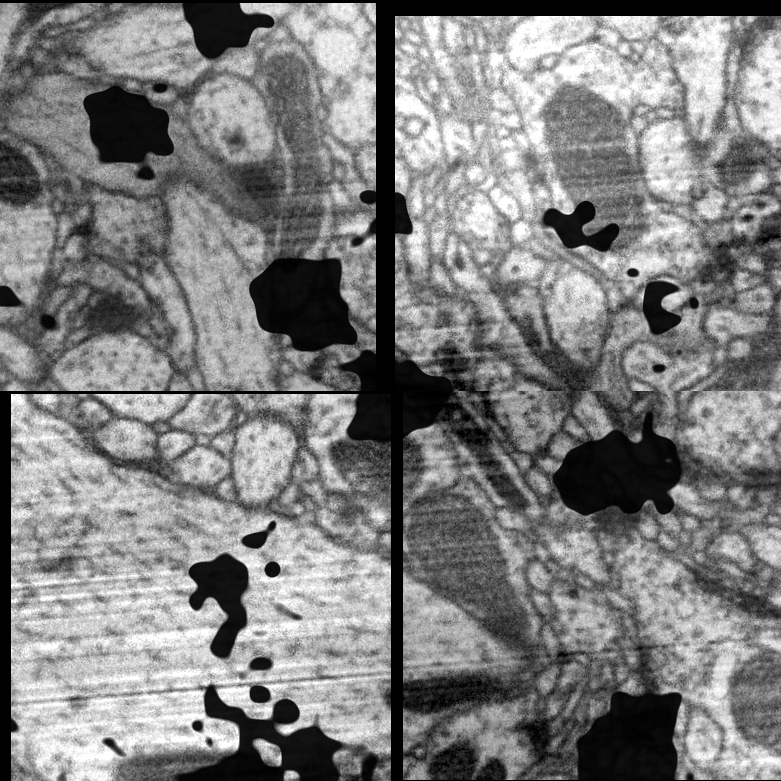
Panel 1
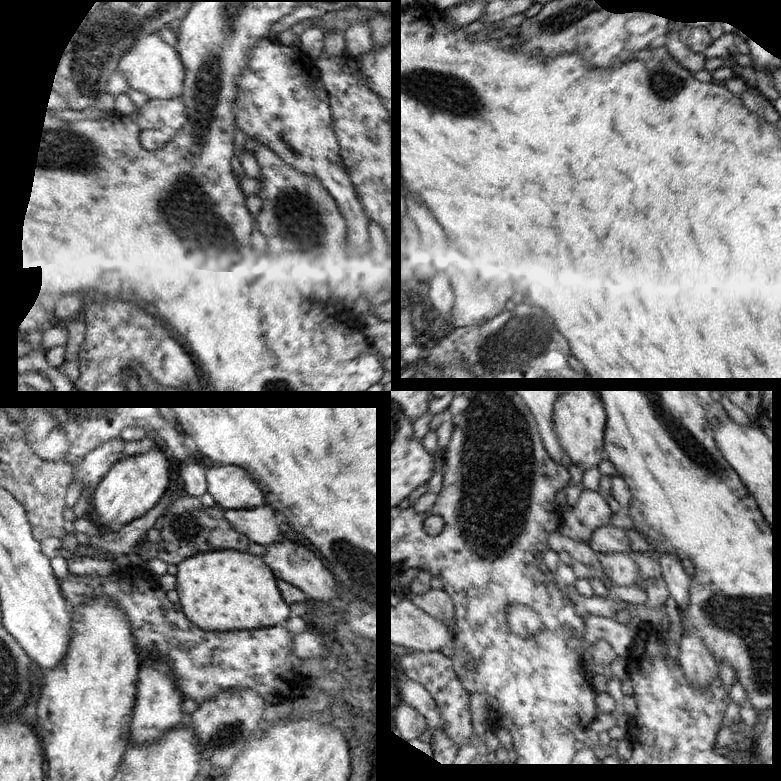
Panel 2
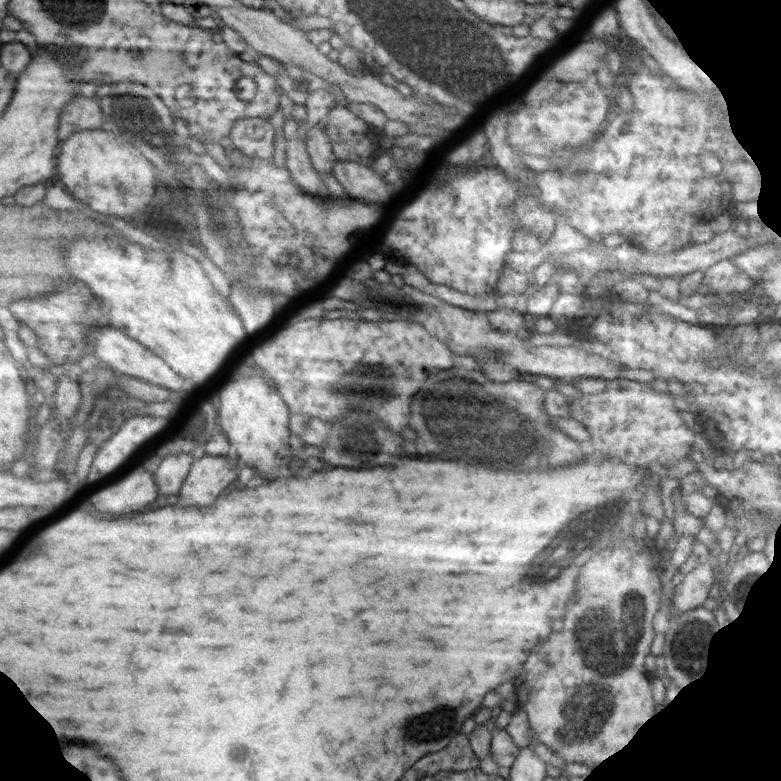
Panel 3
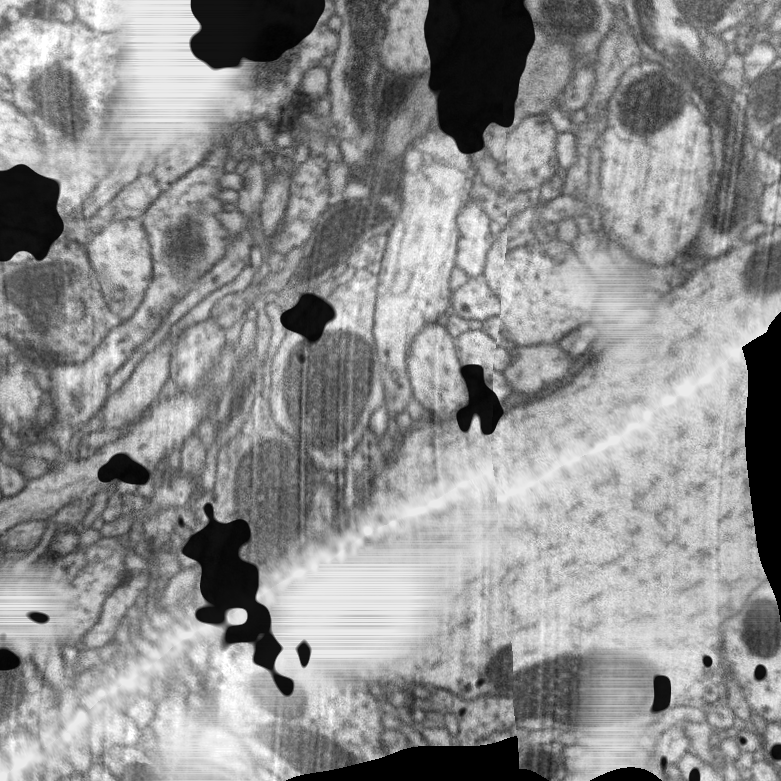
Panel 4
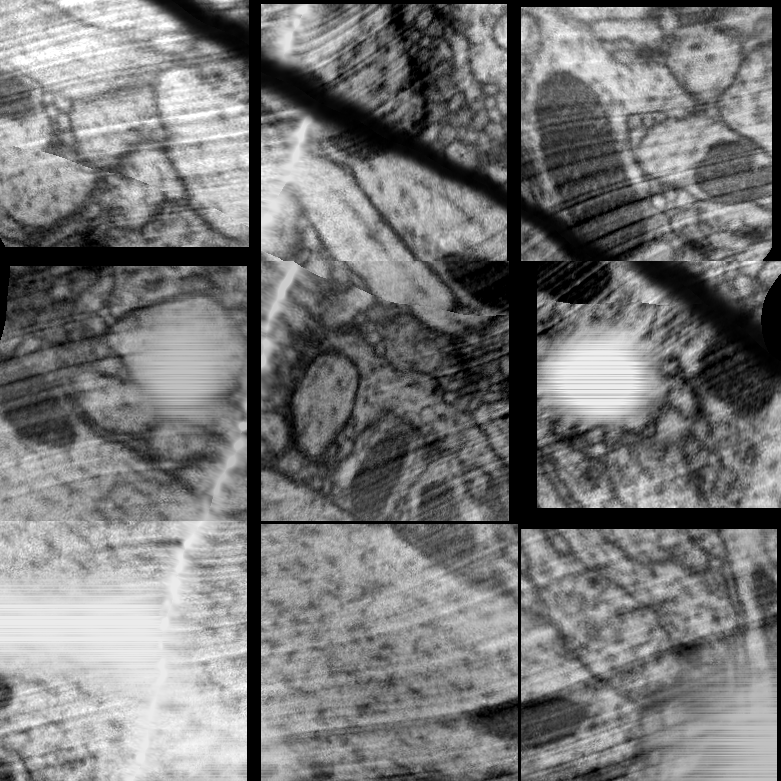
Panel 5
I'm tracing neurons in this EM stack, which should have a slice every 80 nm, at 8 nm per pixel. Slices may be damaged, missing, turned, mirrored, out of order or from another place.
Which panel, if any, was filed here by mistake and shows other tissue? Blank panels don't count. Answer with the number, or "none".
none

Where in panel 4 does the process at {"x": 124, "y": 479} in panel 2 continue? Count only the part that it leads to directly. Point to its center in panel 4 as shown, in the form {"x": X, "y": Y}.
{"x": 435, "y": 379}

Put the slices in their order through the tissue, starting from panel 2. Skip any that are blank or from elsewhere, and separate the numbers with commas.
2, 5, 3, 1, 4

